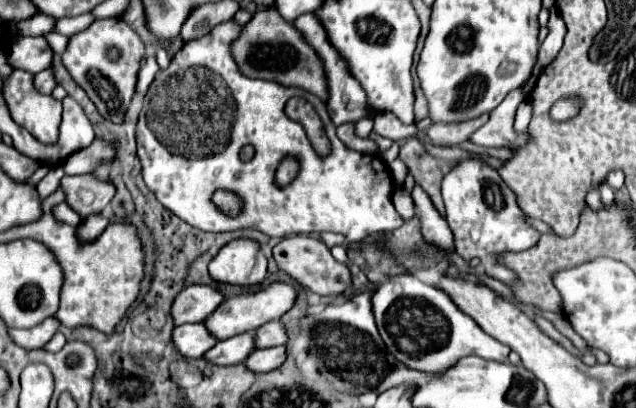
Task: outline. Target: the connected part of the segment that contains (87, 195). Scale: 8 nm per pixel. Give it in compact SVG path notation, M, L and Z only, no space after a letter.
M93 174L87 176L65 176L61 180L61 188L65 190L67 204L87 218L89 214L103 212L107 202L115 196L113 182L105 182L95 178Z

